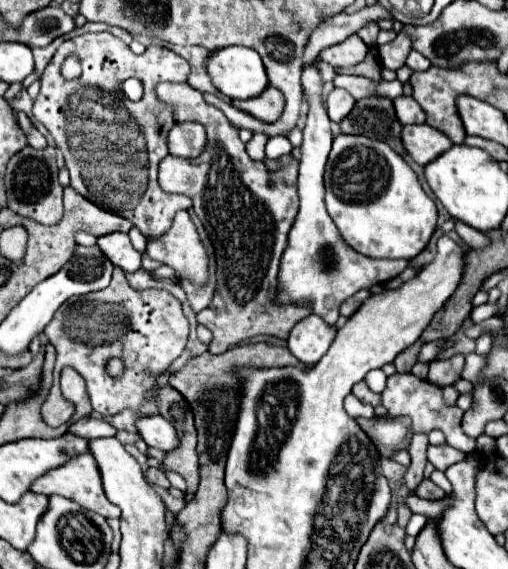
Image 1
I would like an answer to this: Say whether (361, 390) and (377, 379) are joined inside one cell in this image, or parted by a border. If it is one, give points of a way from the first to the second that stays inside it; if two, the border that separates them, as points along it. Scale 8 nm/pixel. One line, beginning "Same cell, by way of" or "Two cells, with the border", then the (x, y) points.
Two cells, with the border (364, 380), (366, 381), (366, 384), (368, 384), (368, 386), (370, 387), (370, 390), (373, 390), (374, 392), (381, 394)

